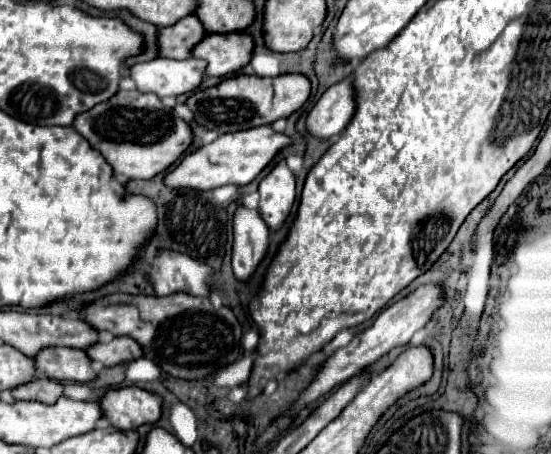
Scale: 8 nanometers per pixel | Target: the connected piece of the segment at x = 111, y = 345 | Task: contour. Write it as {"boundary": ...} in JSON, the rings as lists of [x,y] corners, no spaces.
{"boundary":[[[115,337],[109,343],[97,343],[87,349],[87,355],[95,361],[101,361],[105,367],[121,365],[123,361],[135,361],[143,357],[139,343],[135,343],[131,337]]]}

